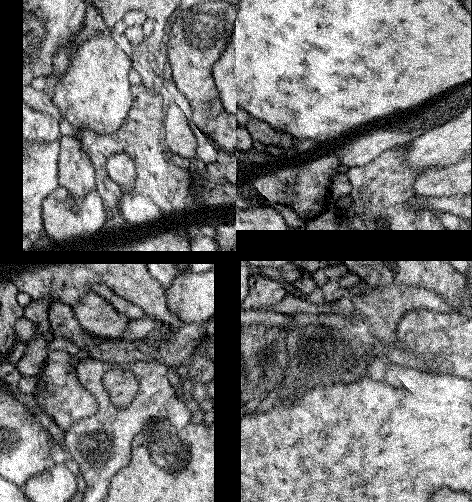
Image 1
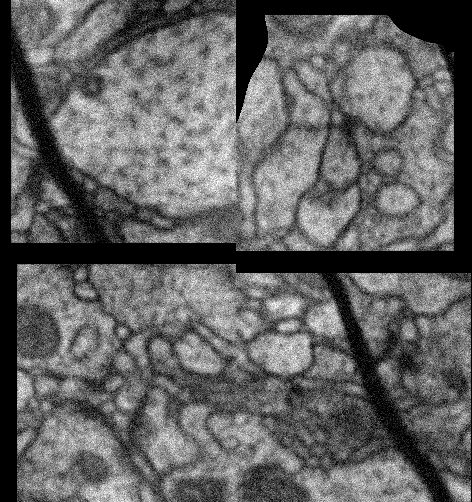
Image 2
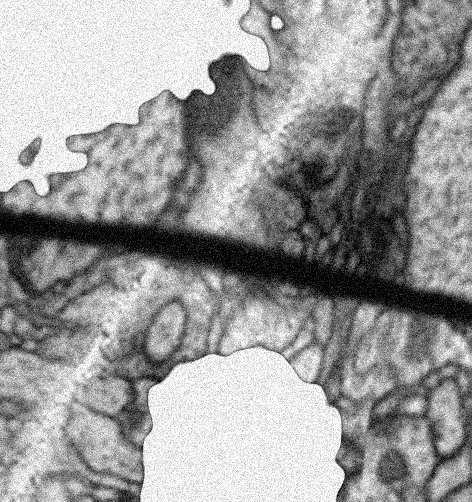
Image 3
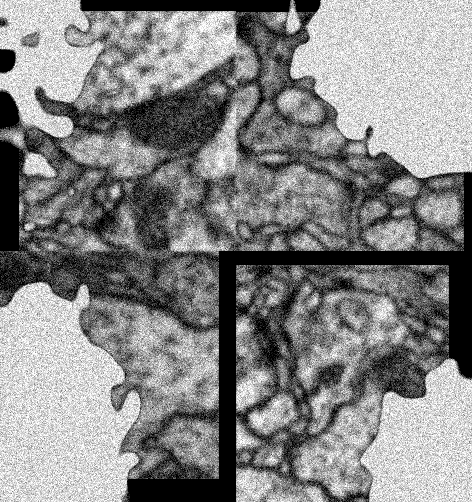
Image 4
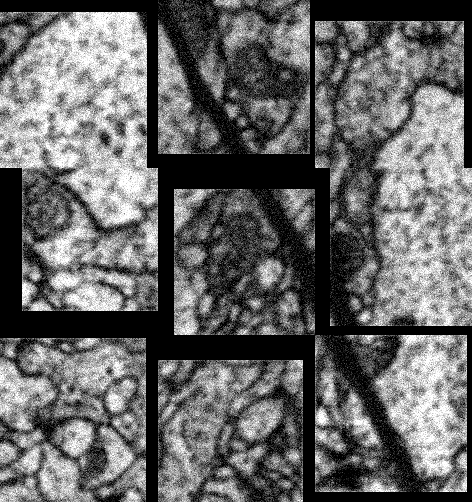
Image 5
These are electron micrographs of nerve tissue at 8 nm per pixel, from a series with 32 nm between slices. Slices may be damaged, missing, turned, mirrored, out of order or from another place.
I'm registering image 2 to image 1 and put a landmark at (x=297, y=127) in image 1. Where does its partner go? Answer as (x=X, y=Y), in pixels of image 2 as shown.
(x=141, y=196)

